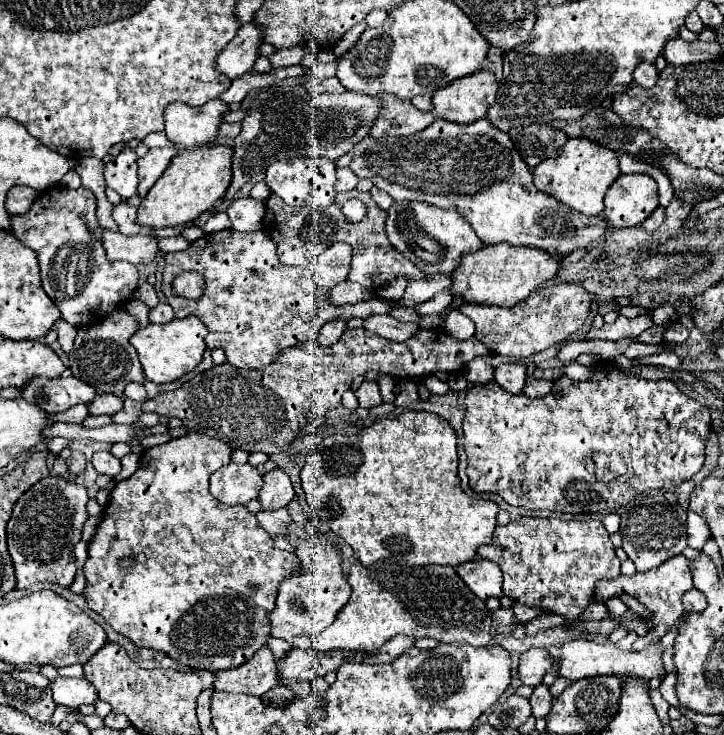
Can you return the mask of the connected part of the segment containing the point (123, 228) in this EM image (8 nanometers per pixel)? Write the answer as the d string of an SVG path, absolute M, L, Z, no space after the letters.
M119 204L113 208L113 220L117 222L119 226L119 232L121 234L145 234L145 236L155 236L153 234L153 228L151 226L141 226L137 224L137 212L133 206L127 206L127 204Z

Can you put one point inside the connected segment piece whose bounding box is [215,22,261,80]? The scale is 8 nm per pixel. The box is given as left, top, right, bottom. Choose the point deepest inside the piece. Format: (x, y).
(238, 57)

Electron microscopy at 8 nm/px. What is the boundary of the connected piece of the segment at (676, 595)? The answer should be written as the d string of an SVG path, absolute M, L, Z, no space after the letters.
M673 556L671 560L663 562L659 568L647 570L647 572L637 572L631 578L619 578L613 580L611 584L599 584L599 592L595 592L595 600L607 600L611 596L633 596L637 602L641 602L651 614L649 614L649 622L653 624L653 636L661 638L665 636L684 615L685 609L682 606L683 592L687 592L687 588L693 588L693 574L691 574L691 560L687 560L685 556Z

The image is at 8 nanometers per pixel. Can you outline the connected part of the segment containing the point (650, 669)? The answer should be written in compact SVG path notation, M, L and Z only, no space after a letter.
M573 640L573 642L565 642L563 648L551 646L549 652L553 658L561 660L559 674L573 682L581 678L589 678L589 676L599 676L599 674L613 674L625 680L629 678L651 680L653 676L665 674L665 668L661 662L661 650L655 650L655 648L645 648L641 652L623 652L619 648L609 648L609 646L601 646L601 644L587 642L587 640Z

